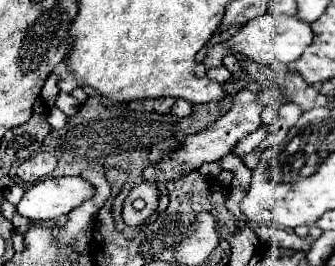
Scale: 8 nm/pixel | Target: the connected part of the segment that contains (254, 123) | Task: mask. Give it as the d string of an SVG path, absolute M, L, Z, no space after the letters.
M250 89L238 91L234 95L232 109L222 119L218 119L218 123L212 123L206 131L202 131L198 135L190 135L190 139L186 139L186 143L182 143L182 147L178 151L174 151L174 155L170 155L170 159L162 159L158 179L166 183L170 179L178 179L184 173L190 173L190 171L198 169L202 163L222 159L224 155L228 155L232 151L232 147L242 137L246 137L248 133L252 133L254 129L258 129L262 125L262 111L264 111L264 107L260 105L256 91L250 91Z

